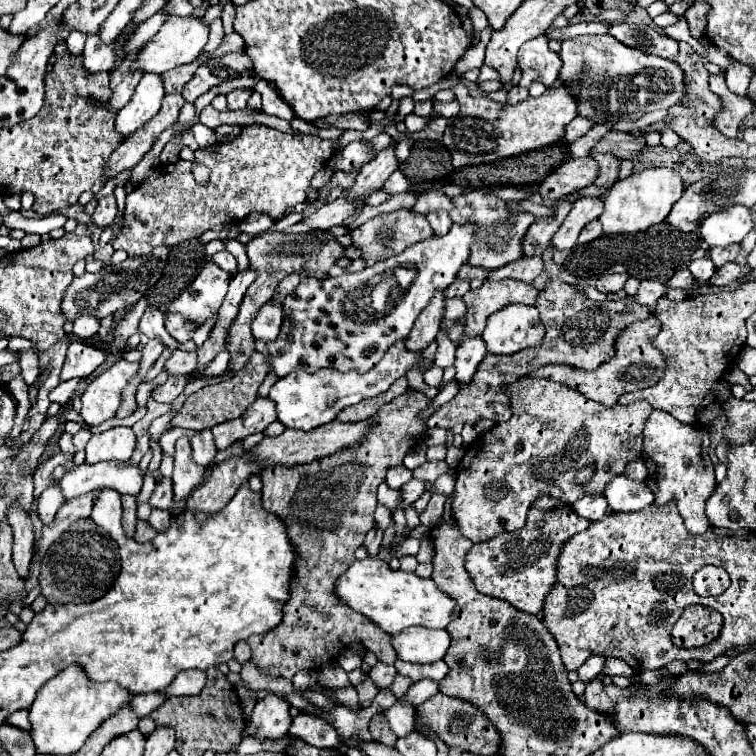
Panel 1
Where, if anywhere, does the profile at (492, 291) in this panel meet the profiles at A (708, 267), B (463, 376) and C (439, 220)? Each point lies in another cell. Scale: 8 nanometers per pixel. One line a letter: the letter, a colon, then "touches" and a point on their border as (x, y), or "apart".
A: apart
B: touches (472, 335)
C: apart

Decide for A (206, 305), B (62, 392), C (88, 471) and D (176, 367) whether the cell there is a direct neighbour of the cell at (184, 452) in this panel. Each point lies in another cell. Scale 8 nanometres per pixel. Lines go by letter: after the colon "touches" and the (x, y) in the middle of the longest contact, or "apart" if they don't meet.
A: apart
B: apart
C: apart
D: apart

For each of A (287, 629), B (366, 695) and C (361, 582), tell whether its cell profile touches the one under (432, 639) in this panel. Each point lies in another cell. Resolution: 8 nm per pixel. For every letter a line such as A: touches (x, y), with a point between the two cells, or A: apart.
A: touches (393, 647)
B: apart
C: touches (419, 625)

